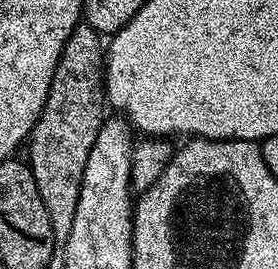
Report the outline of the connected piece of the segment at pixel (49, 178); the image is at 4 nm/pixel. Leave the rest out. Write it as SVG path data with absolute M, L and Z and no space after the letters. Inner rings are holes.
M82 22L71 30L71 38L67 38L63 54L59 54L47 102L29 132L27 143L31 146L31 154L27 163L31 174L35 174L39 198L43 198L43 206L47 206L47 218L51 218L54 245L64 245L67 238L71 238L75 206L79 206L79 190L83 186L83 170L87 170L91 146L95 146L95 138L99 138L99 130L107 119L106 51L102 33L90 24Z

